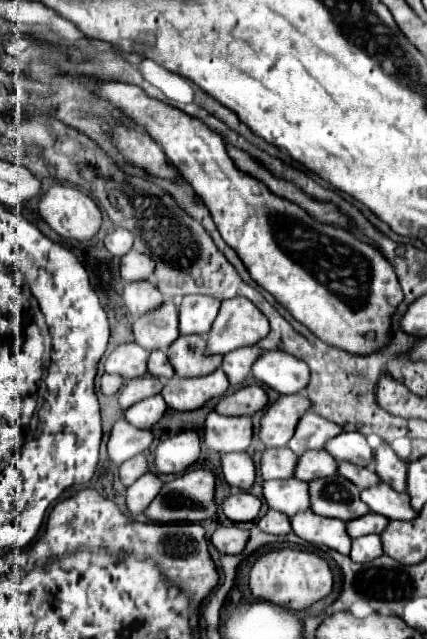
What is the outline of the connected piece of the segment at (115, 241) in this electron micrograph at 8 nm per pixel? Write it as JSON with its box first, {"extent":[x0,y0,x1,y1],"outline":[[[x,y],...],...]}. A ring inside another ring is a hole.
{"extent":[104,228,132,256],"outline":[[[116,228],[114,232],[110,232],[106,238],[104,238],[104,244],[106,248],[114,254],[114,256],[124,256],[130,248],[132,248],[132,234],[124,228]]]}

